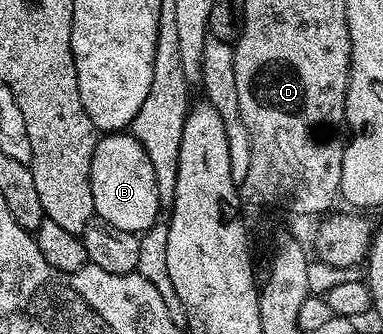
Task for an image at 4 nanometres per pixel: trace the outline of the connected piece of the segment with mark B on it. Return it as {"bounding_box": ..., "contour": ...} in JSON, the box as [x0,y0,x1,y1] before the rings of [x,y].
{"bounding_box":[91,132,163,235],"contour":[[[109,132],[98,137],[97,147],[91,156],[91,196],[93,212],[100,221],[115,224],[115,228],[123,228],[123,232],[140,235],[152,226],[158,225],[157,213],[163,210],[159,200],[159,188],[155,185],[155,168],[151,168],[151,160],[147,160],[147,152],[143,152],[143,144],[129,132]]]}

